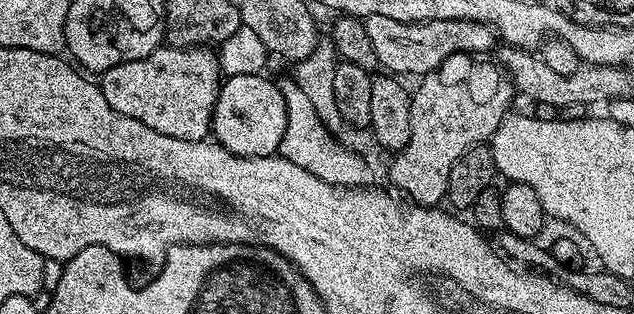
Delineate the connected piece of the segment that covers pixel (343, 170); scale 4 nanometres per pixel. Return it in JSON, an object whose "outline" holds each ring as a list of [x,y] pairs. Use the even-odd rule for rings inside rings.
{"outline":[[[286,75],[283,81],[277,82],[277,87],[282,92],[286,108],[284,137],[278,148],[281,157],[288,159],[288,163],[294,163],[296,167],[302,167],[309,174],[316,175],[316,179],[324,179],[324,183],[351,187],[373,186],[374,173],[370,170],[369,163],[360,154],[353,153],[348,146],[338,142],[339,138],[330,132],[330,128],[323,123],[320,115],[316,115],[316,107],[312,107],[308,95],[300,91],[293,76]]]}

